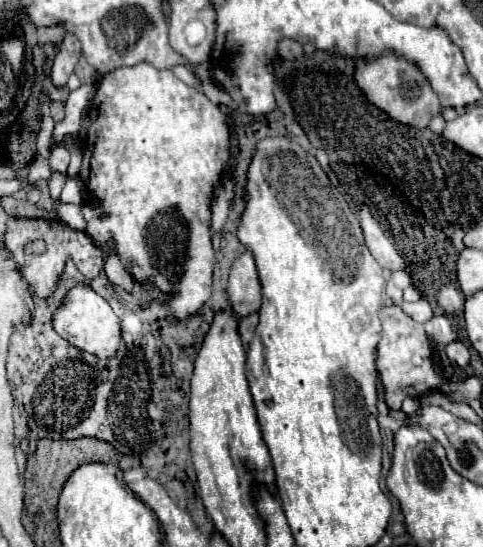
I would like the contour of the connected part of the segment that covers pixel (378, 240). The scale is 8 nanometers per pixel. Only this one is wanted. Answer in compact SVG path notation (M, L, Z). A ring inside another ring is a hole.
M362 206L358 210L358 214L360 214L360 224L362 224L364 238L366 238L366 246L372 252L372 256L376 258L376 262L390 272L396 272L396 270L408 272L404 258L394 248L394 244L384 236L382 228L378 226L378 222L374 220L374 216L370 212L370 206Z

